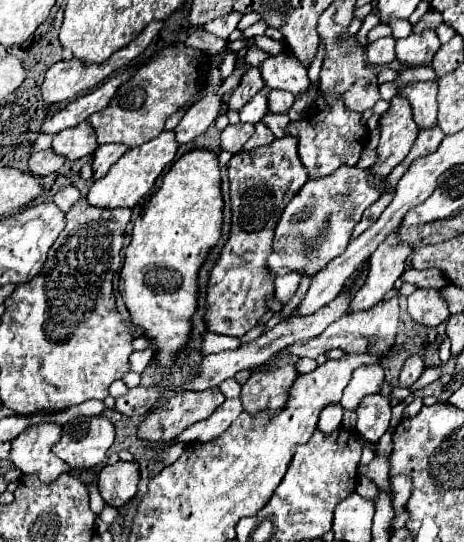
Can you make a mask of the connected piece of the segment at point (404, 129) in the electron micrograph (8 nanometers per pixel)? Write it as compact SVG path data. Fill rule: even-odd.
M393 98L391 108L381 116L381 140L377 146L377 162L369 168L375 174L375 182L383 182L391 170L403 162L409 154L419 128L413 122L411 106L405 98Z

